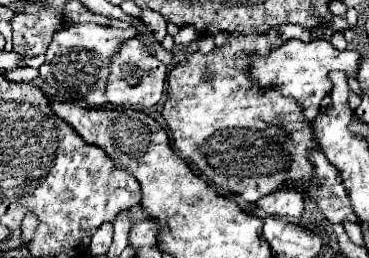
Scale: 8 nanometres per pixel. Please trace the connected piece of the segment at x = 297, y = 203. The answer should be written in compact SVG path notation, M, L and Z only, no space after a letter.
M285 188L279 192L271 192L263 196L257 206L271 216L283 216L289 220L297 220L303 214L303 194L295 192L295 188Z

